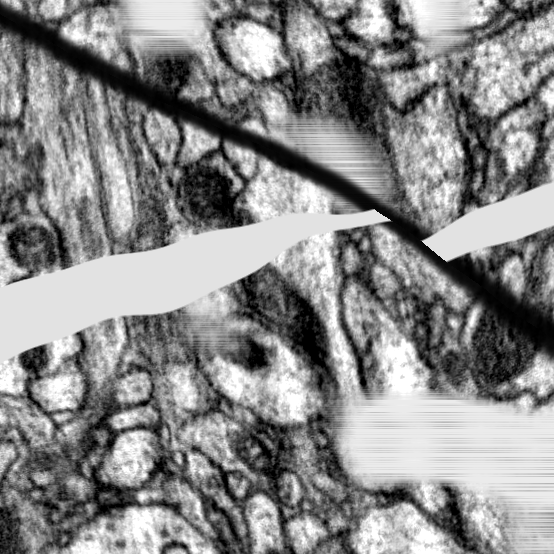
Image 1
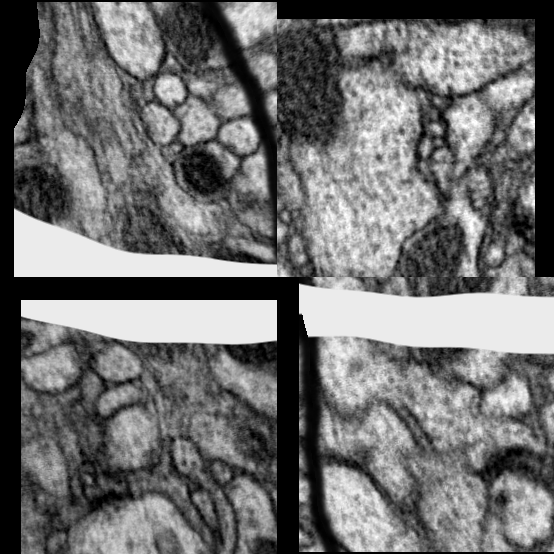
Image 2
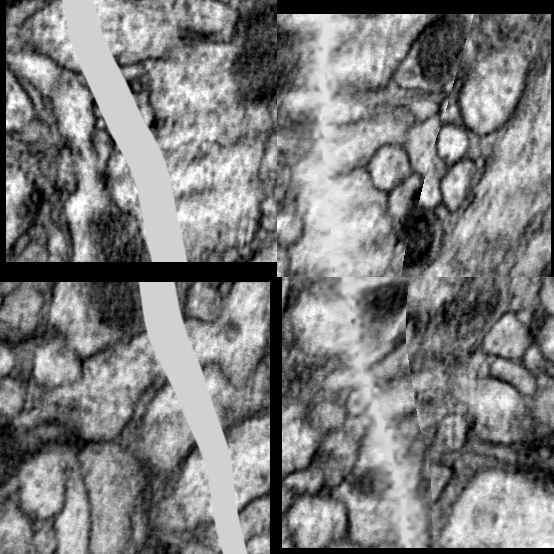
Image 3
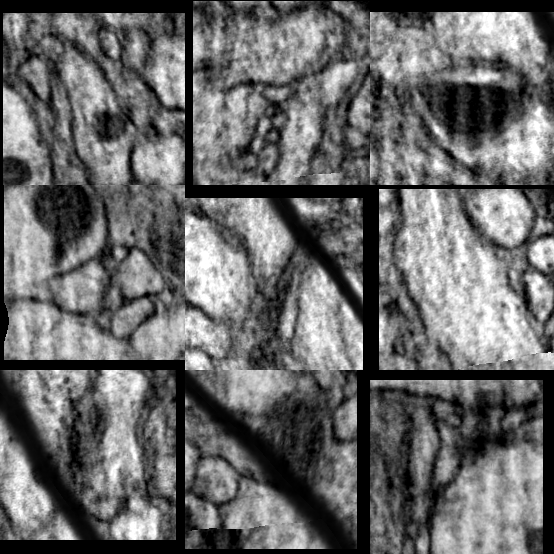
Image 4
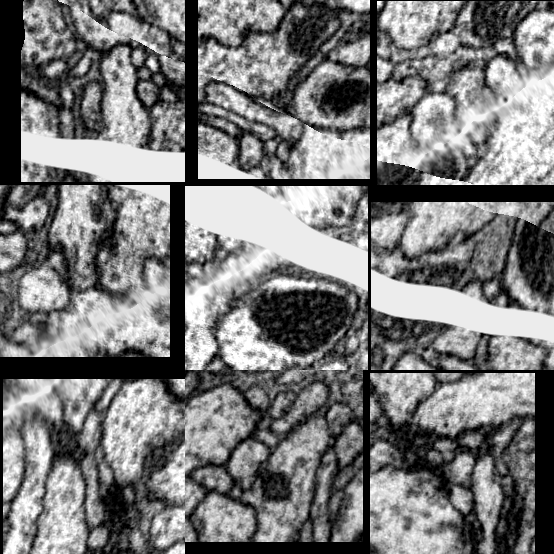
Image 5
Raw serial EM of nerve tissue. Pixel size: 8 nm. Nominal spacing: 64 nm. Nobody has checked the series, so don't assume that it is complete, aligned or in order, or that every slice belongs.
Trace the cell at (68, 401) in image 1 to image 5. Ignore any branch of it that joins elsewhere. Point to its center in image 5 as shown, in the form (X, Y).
(508, 355)

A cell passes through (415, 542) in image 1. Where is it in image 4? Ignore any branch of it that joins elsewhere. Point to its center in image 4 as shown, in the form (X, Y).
(189, 255)

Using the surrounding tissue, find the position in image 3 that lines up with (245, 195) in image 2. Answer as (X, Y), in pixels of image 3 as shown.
(382, 236)

